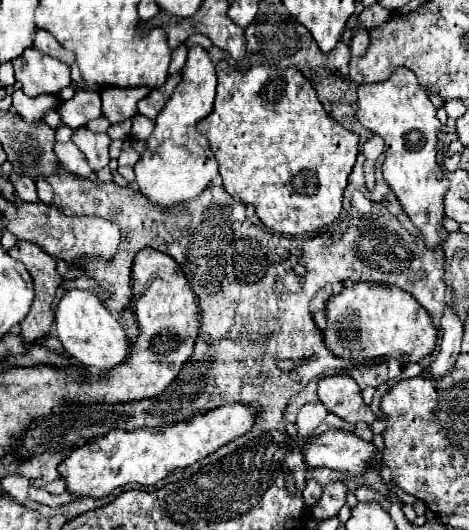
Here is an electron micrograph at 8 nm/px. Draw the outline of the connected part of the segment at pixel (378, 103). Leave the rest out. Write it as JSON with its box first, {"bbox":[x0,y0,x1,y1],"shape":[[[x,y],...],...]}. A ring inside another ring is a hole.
{"bbox":[355,66,449,248],"shape":[[[401,66],[399,70],[395,70],[395,74],[391,74],[389,80],[383,82],[373,82],[373,84],[363,84],[357,90],[357,112],[355,118],[369,128],[373,134],[381,136],[385,140],[385,162],[383,162],[383,178],[387,180],[387,184],[391,186],[391,190],[395,192],[395,196],[399,198],[405,214],[415,222],[415,226],[421,230],[421,234],[425,236],[425,242],[429,248],[439,246],[439,226],[443,222],[443,196],[447,192],[447,176],[441,170],[439,162],[437,162],[437,144],[439,144],[439,134],[447,132],[449,128],[445,124],[439,122],[437,118],[437,108],[433,106],[433,102],[429,100],[427,92],[421,88],[417,76],[413,70],[407,70],[405,66]]]}

